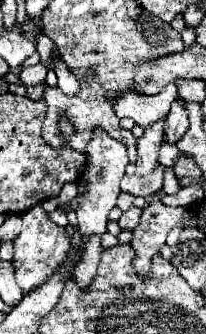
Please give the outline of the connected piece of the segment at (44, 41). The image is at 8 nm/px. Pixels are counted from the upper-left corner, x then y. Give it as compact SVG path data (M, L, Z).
M39 35L35 39L35 43L37 43L37 51L41 53L41 63L45 67L49 67L49 55L53 53L53 41L47 35Z

